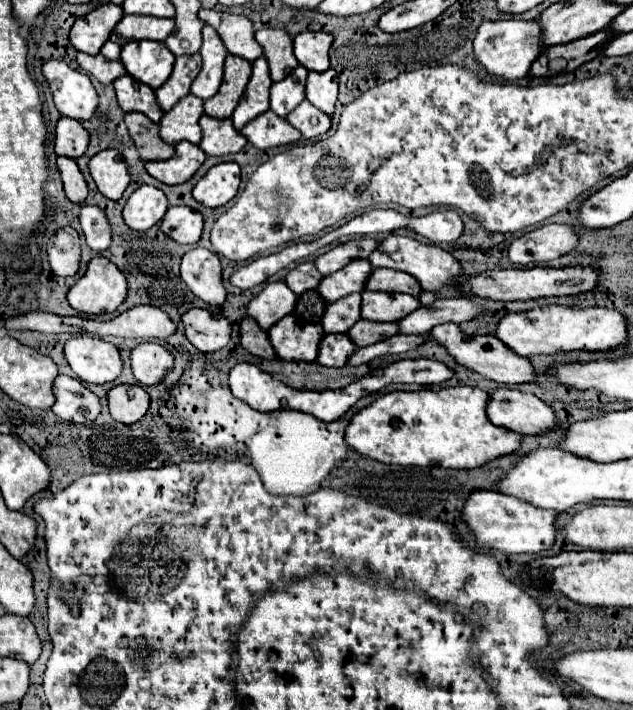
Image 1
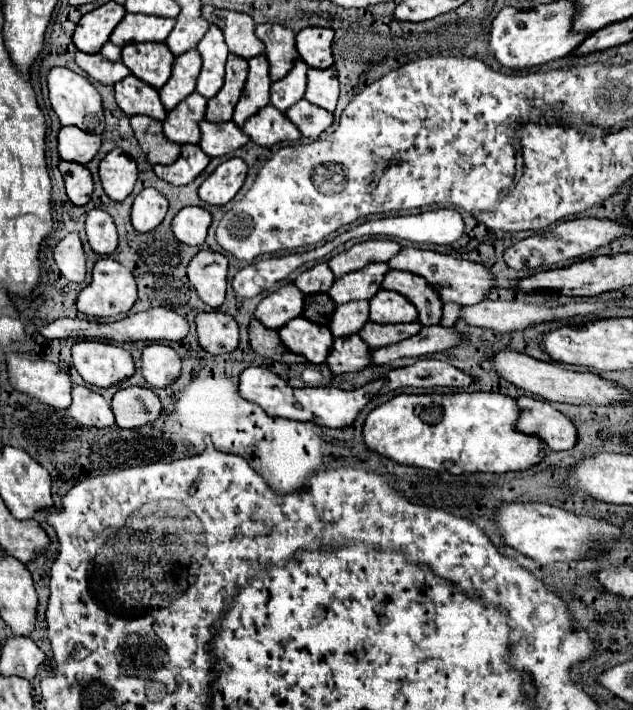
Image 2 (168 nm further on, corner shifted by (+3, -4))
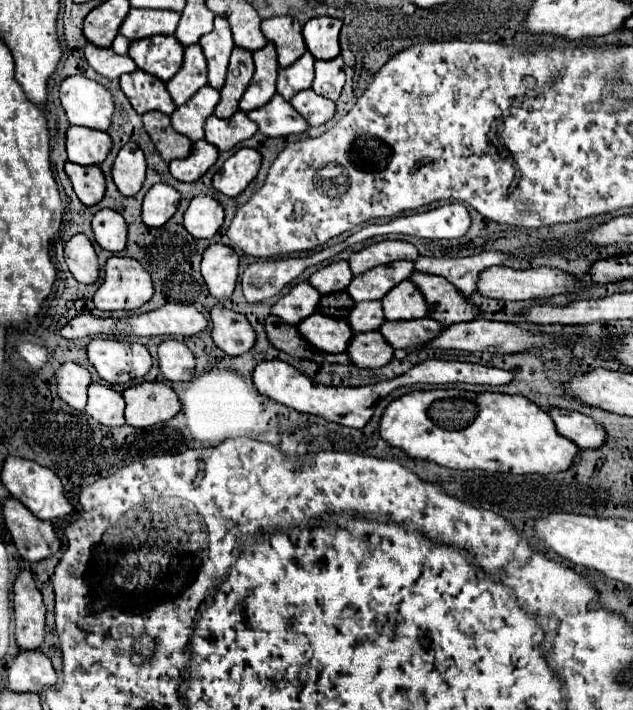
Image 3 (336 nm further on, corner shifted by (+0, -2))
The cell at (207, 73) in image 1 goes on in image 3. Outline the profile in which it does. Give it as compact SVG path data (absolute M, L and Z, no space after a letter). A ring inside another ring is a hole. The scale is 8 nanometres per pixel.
M215 17L213 31L203 35L199 45L203 47L203 53L207 59L209 85L213 89L221 89L225 83L225 75L227 75L229 55L235 47L233 37L231 37L231 29L229 29L229 23L225 21L225 17Z

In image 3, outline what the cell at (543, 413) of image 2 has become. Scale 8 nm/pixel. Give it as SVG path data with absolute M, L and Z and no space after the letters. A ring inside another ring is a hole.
M551 407L549 415L555 421L559 435L573 441L579 449L595 449L597 445L603 445L605 433L595 421L591 421L591 417L559 407Z

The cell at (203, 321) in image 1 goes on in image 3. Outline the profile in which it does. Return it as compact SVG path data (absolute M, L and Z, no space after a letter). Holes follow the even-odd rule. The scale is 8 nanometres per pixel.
M213 307L209 313L211 337L227 355L243 355L255 343L255 331L245 315L225 307Z

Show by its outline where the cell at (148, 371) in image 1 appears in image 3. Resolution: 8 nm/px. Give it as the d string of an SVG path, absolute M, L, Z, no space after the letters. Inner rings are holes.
M163 341L159 345L159 371L167 381L189 381L195 369L195 357L181 341Z

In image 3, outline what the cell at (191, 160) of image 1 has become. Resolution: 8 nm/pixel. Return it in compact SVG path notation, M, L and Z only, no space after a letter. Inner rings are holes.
M205 139L195 141L193 147L191 147L189 157L177 159L177 161L171 161L171 163L169 163L171 175L173 175L177 181L193 183L193 181L201 179L201 175L217 161L217 153L219 153L217 147L213 147L213 145L207 143Z

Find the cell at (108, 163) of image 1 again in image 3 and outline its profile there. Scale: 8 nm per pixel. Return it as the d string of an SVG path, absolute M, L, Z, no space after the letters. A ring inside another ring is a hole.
M127 143L117 153L111 175L123 195L135 195L145 181L145 157L135 143Z

